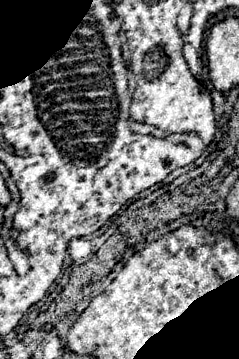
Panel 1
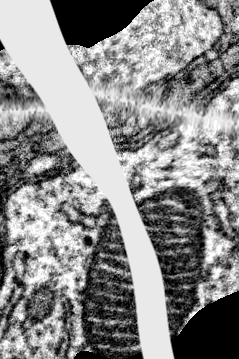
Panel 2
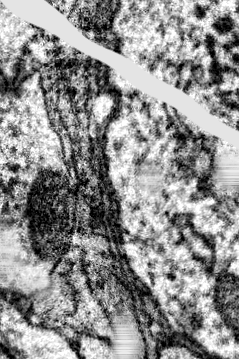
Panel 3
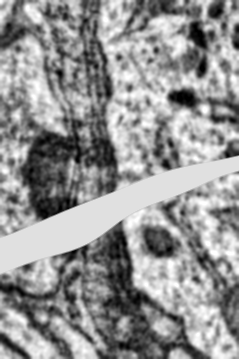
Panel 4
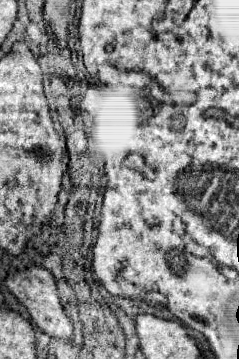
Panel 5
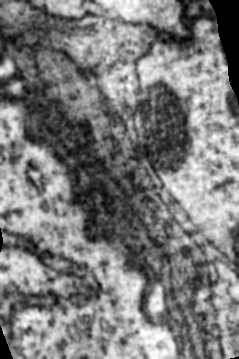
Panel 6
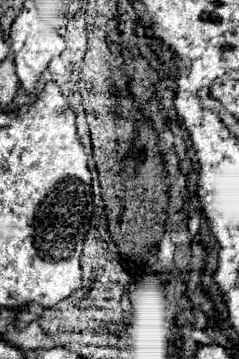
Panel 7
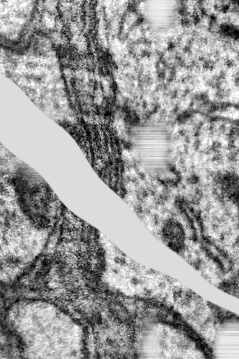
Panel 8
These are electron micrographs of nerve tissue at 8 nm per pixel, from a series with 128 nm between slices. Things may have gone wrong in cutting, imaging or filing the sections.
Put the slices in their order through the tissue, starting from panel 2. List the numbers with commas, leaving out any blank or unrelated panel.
2, 1, 5, 8, 4, 3, 6, 7

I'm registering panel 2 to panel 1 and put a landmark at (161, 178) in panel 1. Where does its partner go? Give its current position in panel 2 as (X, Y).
(68, 178)

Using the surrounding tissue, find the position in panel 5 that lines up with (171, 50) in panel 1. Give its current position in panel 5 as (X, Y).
(189, 301)

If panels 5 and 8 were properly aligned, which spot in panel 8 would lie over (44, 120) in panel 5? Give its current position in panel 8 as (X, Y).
(59, 102)

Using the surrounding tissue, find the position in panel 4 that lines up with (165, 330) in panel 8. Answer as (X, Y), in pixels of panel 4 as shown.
(173, 346)

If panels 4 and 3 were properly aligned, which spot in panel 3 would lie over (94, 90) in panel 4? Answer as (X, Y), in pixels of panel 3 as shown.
(85, 108)

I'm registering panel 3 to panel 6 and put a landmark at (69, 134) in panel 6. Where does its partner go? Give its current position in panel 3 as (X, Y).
(139, 254)

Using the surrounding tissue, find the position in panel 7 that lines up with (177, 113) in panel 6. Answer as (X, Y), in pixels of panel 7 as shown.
(38, 223)

